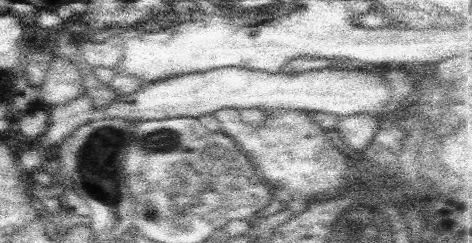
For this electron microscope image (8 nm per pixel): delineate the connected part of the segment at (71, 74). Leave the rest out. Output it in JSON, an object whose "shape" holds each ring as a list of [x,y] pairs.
{"shape":[[[55,56],[44,79],[40,105],[50,110],[57,107],[57,104],[71,103],[73,99],[79,99],[81,92],[85,92],[85,87],[77,64],[67,58]]]}

